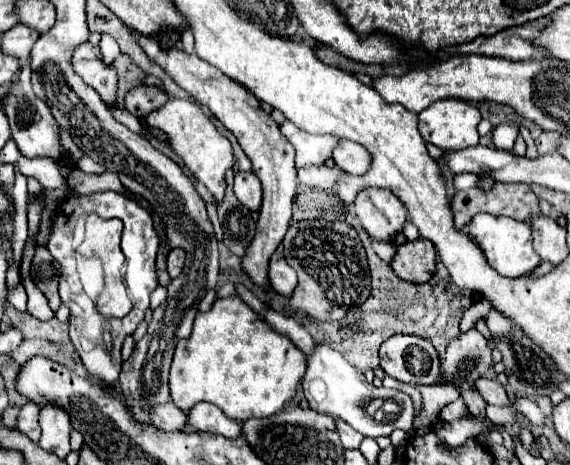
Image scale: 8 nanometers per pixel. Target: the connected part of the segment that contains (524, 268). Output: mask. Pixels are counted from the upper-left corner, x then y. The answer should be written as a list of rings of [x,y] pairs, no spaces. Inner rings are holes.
[[[477,214],[473,222],[467,224],[467,232],[477,240],[481,250],[485,252],[489,264],[501,274],[509,278],[519,278],[531,274],[543,260],[533,250],[533,236],[531,226],[527,222],[519,222],[505,216],[491,216],[491,214]]]

